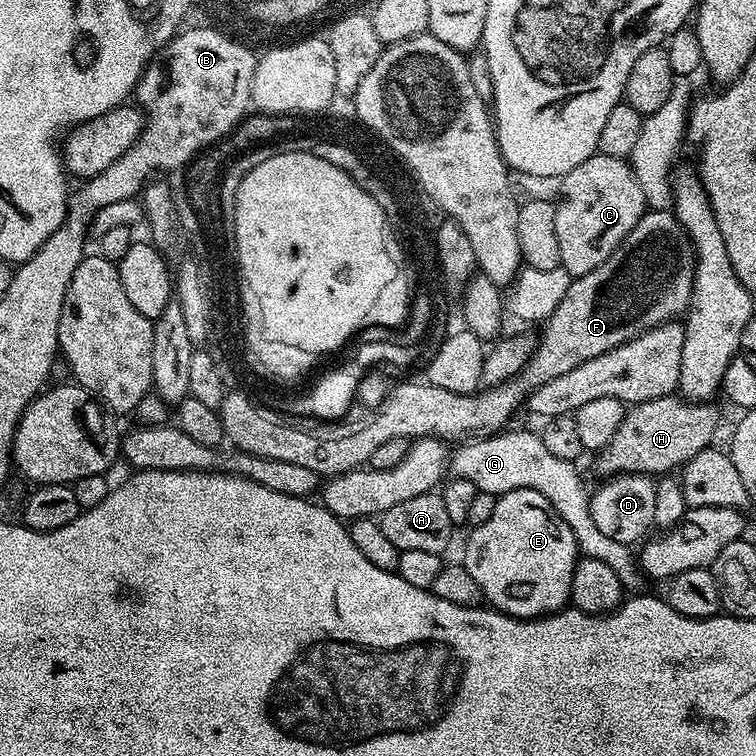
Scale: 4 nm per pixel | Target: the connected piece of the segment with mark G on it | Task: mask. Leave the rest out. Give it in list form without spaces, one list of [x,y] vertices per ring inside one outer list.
[[[502,430],[487,438],[476,438],[471,442],[464,442],[460,448],[451,453],[450,472],[453,477],[463,478],[474,482],[476,489],[482,492],[509,492],[510,490],[538,490],[554,510],[570,526],[570,530],[576,539],[576,547],[584,556],[598,558],[598,562],[606,562],[614,574],[623,577],[627,572],[636,572],[638,568],[638,556],[629,545],[617,542],[602,534],[598,530],[594,518],[590,515],[590,488],[584,485],[580,477],[577,465],[566,458],[558,458],[546,450],[546,442],[535,431],[512,432]]]

